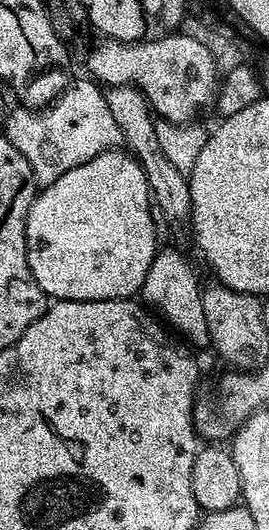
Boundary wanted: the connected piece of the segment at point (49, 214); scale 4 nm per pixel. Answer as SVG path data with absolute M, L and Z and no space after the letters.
M123 149L102 151L93 161L69 169L36 194L27 214L27 260L37 285L55 301L129 299L143 290L143 282L157 254L151 190L143 167Z

